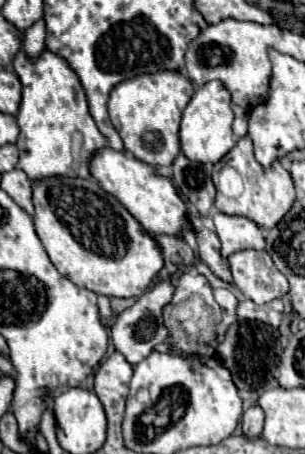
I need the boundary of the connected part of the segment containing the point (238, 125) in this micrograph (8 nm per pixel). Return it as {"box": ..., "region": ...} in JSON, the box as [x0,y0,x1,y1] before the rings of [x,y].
{"box":[232,104,248,136],"region":[[[232,104],[232,110],[234,110],[232,130],[234,130],[236,136],[244,136],[246,134],[246,126],[248,126],[248,122],[246,122],[246,110],[240,108],[240,106],[236,106],[236,104]]]}

